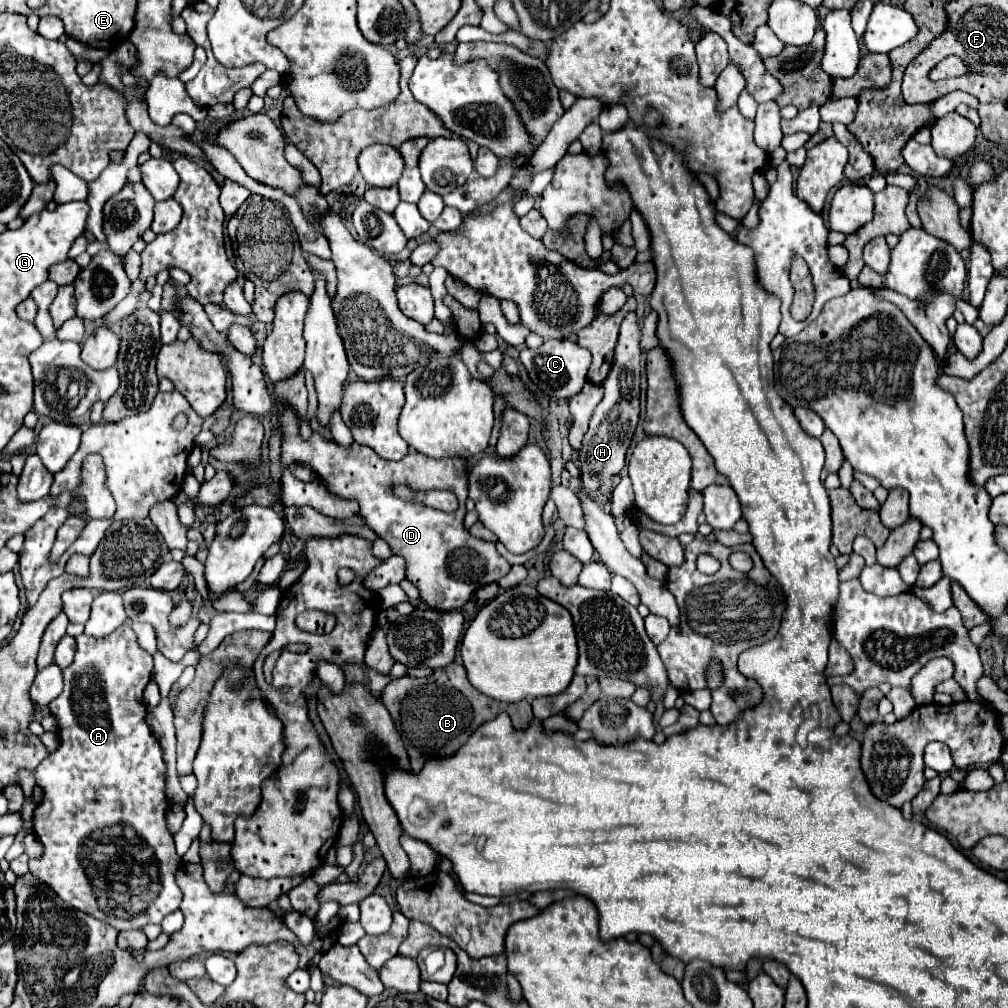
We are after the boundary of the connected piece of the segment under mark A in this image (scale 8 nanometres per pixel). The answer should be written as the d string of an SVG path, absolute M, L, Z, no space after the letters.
M130 623L120 625L108 637L96 639L96 637L80 635L76 641L78 641L78 649L76 649L74 663L64 671L64 691L48 705L50 711L58 717L60 747L56 749L56 753L48 755L38 765L38 769L34 771L36 783L44 789L44 799L36 807L36 815L34 815L34 833L44 843L44 855L40 859L30 859L30 871L32 871L32 875L36 879L40 879L48 887L52 887L56 891L56 895L62 901L66 901L68 905L72 905L74 909L80 909L80 911L84 911L84 913L88 913L88 915L112 925L118 931L144 929L148 923L160 923L168 913L176 911L180 907L180 901L182 901L182 891L180 891L180 887L174 881L176 871L182 865L182 859L176 855L172 835L166 829L168 797L166 797L166 785L164 785L164 779L166 779L164 753L162 753L162 747L160 747L158 739L152 735L152 731L150 731L150 727L146 723L146 705L142 705L142 691L144 691L146 683L152 679L154 663L152 663L152 655L138 645L136 633L132 631Z

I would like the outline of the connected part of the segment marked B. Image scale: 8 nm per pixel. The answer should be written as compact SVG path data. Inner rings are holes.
M450 663L448 667L436 669L430 677L414 679L406 675L392 679L382 691L382 703L392 715L398 733L402 735L414 773L424 767L424 761L428 757L454 755L480 725L492 721L500 713L508 713L516 729L526 729L534 719L530 701L500 703L488 699L486 695L480 695L480 691L468 683L464 665L460 663Z

